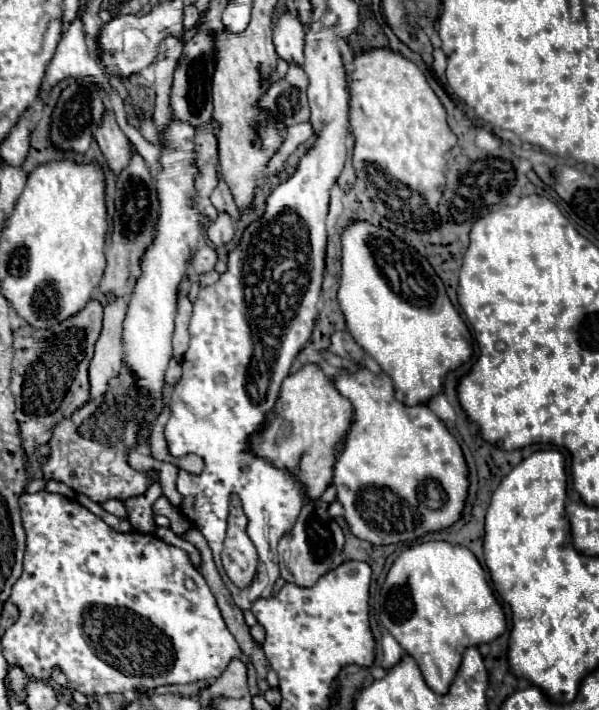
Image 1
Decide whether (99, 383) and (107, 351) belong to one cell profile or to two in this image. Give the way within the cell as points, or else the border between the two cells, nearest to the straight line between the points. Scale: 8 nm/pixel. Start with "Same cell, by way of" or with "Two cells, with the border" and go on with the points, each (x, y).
Same cell, by way of (101, 367)

